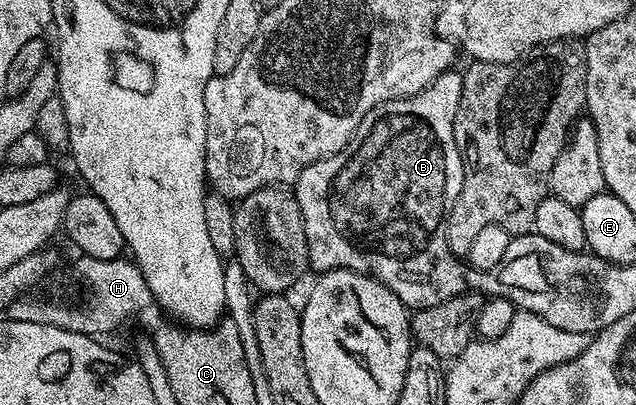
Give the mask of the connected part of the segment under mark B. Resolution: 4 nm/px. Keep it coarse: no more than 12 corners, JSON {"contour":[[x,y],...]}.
{"contour":[[463,76],[367,111],[307,241],[413,311],[470,288],[450,251]]}

